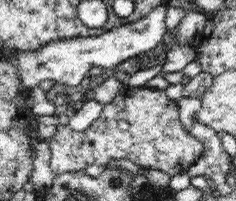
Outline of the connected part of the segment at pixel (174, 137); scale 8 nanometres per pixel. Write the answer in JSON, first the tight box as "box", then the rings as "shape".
{"box":[48,85,203,178],"shape":[[[125,85],[117,94],[117,97],[103,106],[101,115],[83,131],[75,131],[64,120],[58,125],[57,131],[48,141],[51,150],[50,167],[55,176],[66,172],[85,171],[88,165],[102,165],[108,167],[111,159],[129,159],[135,165],[143,169],[153,169],[169,174],[171,178],[183,172],[188,172],[203,155],[203,144],[185,130],[180,122],[179,111],[176,102],[167,97],[165,90],[149,87],[135,88]]]}

